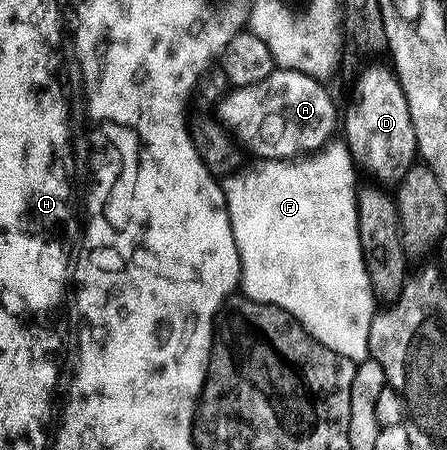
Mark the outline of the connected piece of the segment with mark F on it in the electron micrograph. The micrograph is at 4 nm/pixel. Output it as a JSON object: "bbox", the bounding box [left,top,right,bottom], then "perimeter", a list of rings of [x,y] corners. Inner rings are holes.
{"bbox":[222,139,377,363],"perimeter":[[[338,139],[332,140],[326,147],[318,150],[314,155],[304,156],[302,159],[267,159],[262,162],[260,169],[253,169],[249,173],[238,172],[222,182],[223,196],[227,199],[227,214],[233,227],[233,239],[237,243],[239,262],[241,263],[241,293],[242,296],[281,307],[291,317],[302,325],[303,329],[313,339],[325,343],[329,351],[337,351],[337,355],[345,355],[356,363],[368,360],[369,327],[373,315],[377,311],[377,294],[371,288],[371,280],[363,262],[363,252],[359,242],[359,228],[357,227],[357,211],[355,210],[355,167],[351,163],[353,153],[346,144],[342,145]]]}

